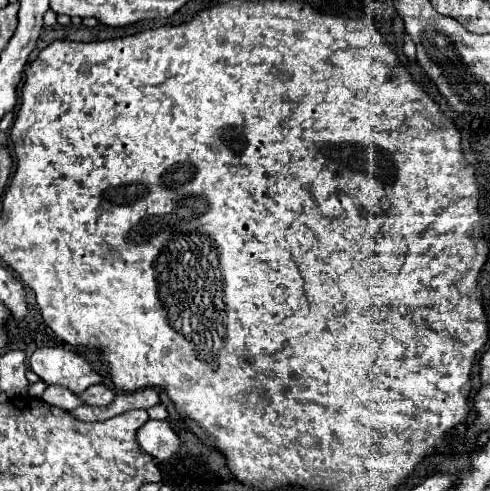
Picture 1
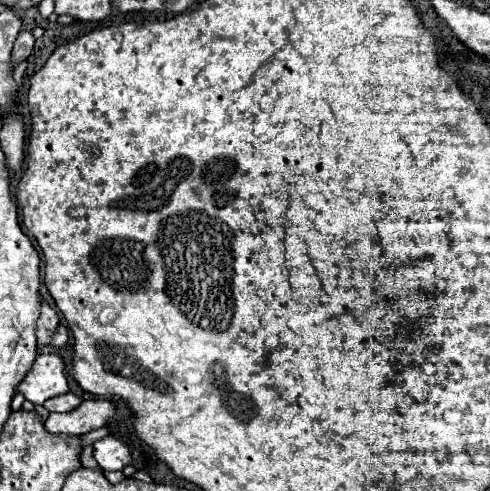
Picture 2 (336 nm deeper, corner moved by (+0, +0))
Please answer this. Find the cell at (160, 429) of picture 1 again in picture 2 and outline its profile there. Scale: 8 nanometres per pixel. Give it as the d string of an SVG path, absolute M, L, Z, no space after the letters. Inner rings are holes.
M106 436L94 442L94 458L104 470L122 470L132 464L132 450L116 436Z

